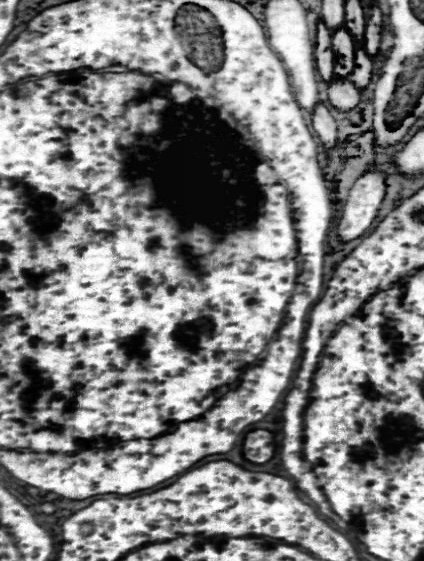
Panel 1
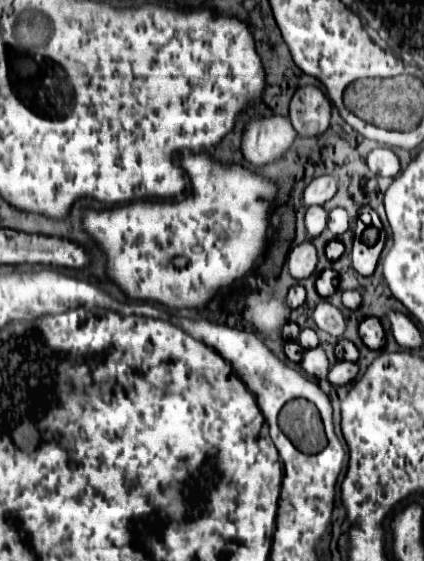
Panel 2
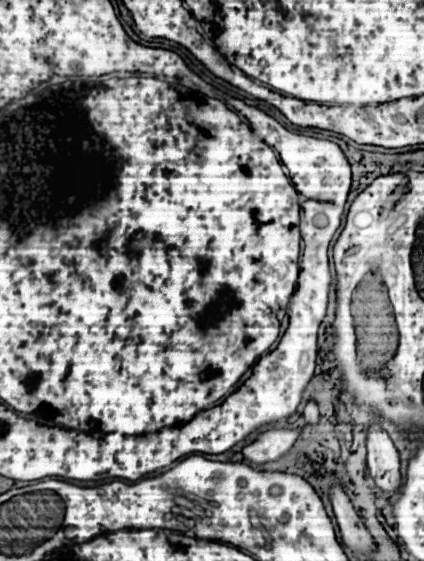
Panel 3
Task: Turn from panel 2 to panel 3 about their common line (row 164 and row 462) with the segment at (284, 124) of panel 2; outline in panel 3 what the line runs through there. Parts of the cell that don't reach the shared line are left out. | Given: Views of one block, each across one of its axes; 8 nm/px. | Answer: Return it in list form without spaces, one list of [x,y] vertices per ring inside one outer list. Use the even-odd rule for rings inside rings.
[[[268,428],[268,430],[260,432],[256,436],[256,440],[252,440],[248,446],[244,446],[242,454],[250,462],[256,462],[256,464],[278,460],[280,456],[284,456],[284,452],[288,452],[294,446],[298,434],[300,434],[300,430]]]

